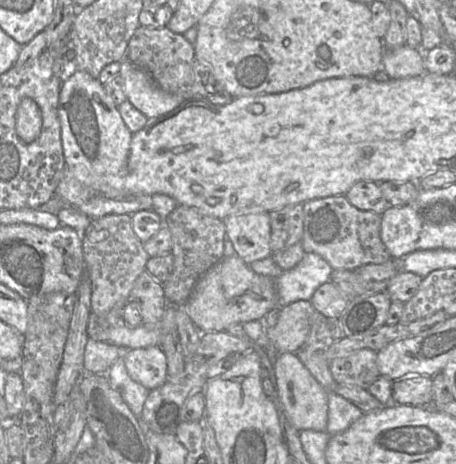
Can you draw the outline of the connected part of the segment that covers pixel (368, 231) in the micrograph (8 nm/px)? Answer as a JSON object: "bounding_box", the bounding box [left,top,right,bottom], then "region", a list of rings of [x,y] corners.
{"bounding_box":[300,195,392,270],"region":[[[345,195],[318,198],[303,204],[304,231],[300,241],[306,253],[313,252],[325,259],[334,270],[355,270],[368,264],[392,260],[380,237],[381,215],[359,210]]]}

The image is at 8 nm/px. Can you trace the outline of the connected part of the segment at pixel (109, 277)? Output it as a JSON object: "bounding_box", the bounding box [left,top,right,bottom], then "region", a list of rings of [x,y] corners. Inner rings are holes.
{"bounding_box":[82,214,149,316],"region":[[[129,214],[91,219],[82,235],[86,273],[91,281],[91,311],[103,316],[115,307],[125,306],[138,276],[146,270],[149,255],[132,228]]]}

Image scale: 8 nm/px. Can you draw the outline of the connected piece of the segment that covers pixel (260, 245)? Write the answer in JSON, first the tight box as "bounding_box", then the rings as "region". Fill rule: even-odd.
{"bounding_box":[222,212,272,264],"region":[[[269,212],[233,214],[222,220],[226,226],[226,237],[233,244],[236,255],[246,264],[272,254]]]}

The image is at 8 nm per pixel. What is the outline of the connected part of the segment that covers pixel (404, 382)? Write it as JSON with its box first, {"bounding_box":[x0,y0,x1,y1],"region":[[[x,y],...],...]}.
{"bounding_box":[392,375,433,406],"region":[[[412,375],[394,381],[392,403],[411,406],[433,403],[433,377]]]}

